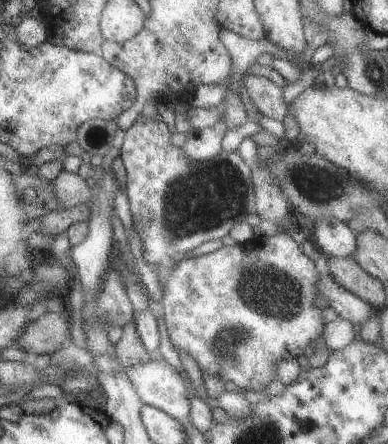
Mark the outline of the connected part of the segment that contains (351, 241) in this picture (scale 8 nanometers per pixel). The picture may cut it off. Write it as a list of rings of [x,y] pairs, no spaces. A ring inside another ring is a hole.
[[[320,219],[315,223],[314,239],[326,256],[354,257],[357,233],[347,223],[336,219]]]

